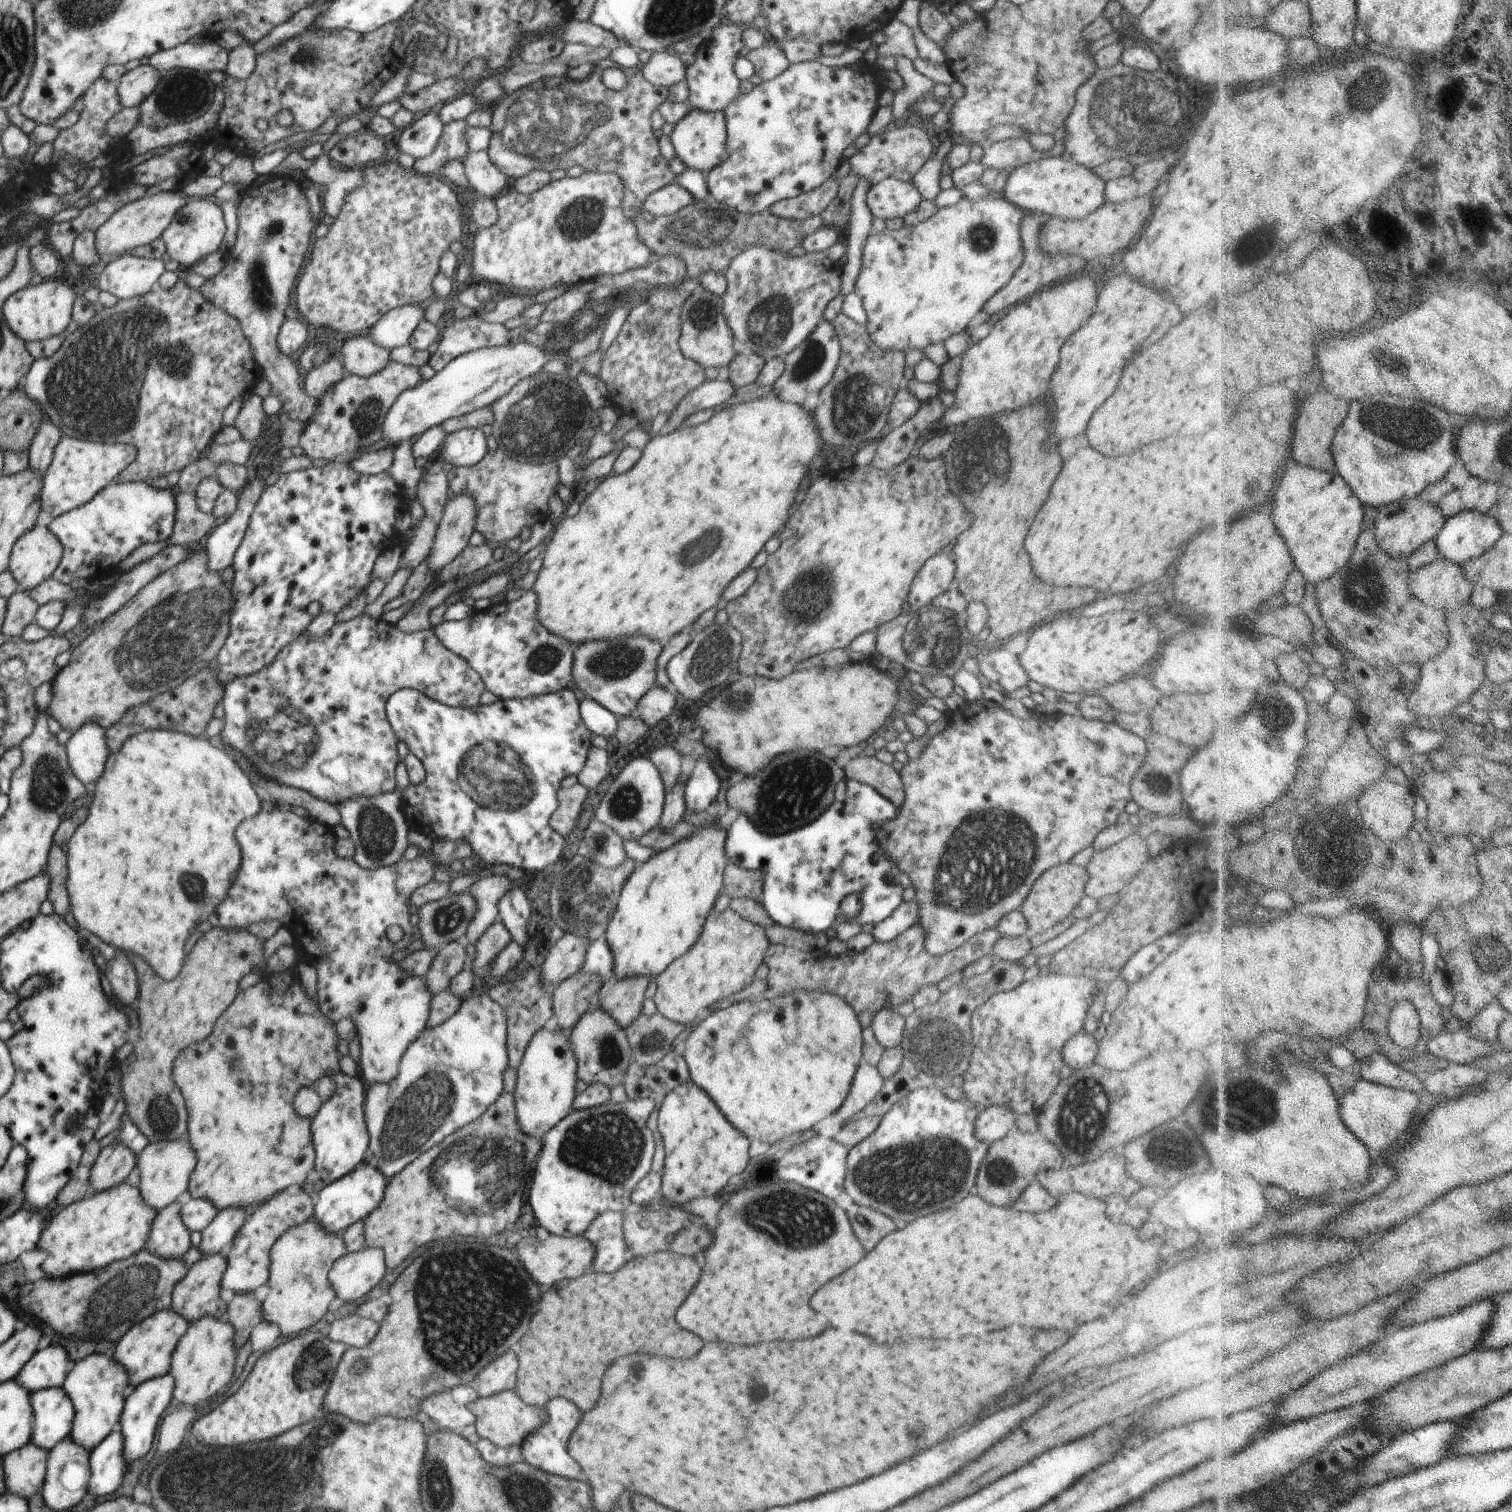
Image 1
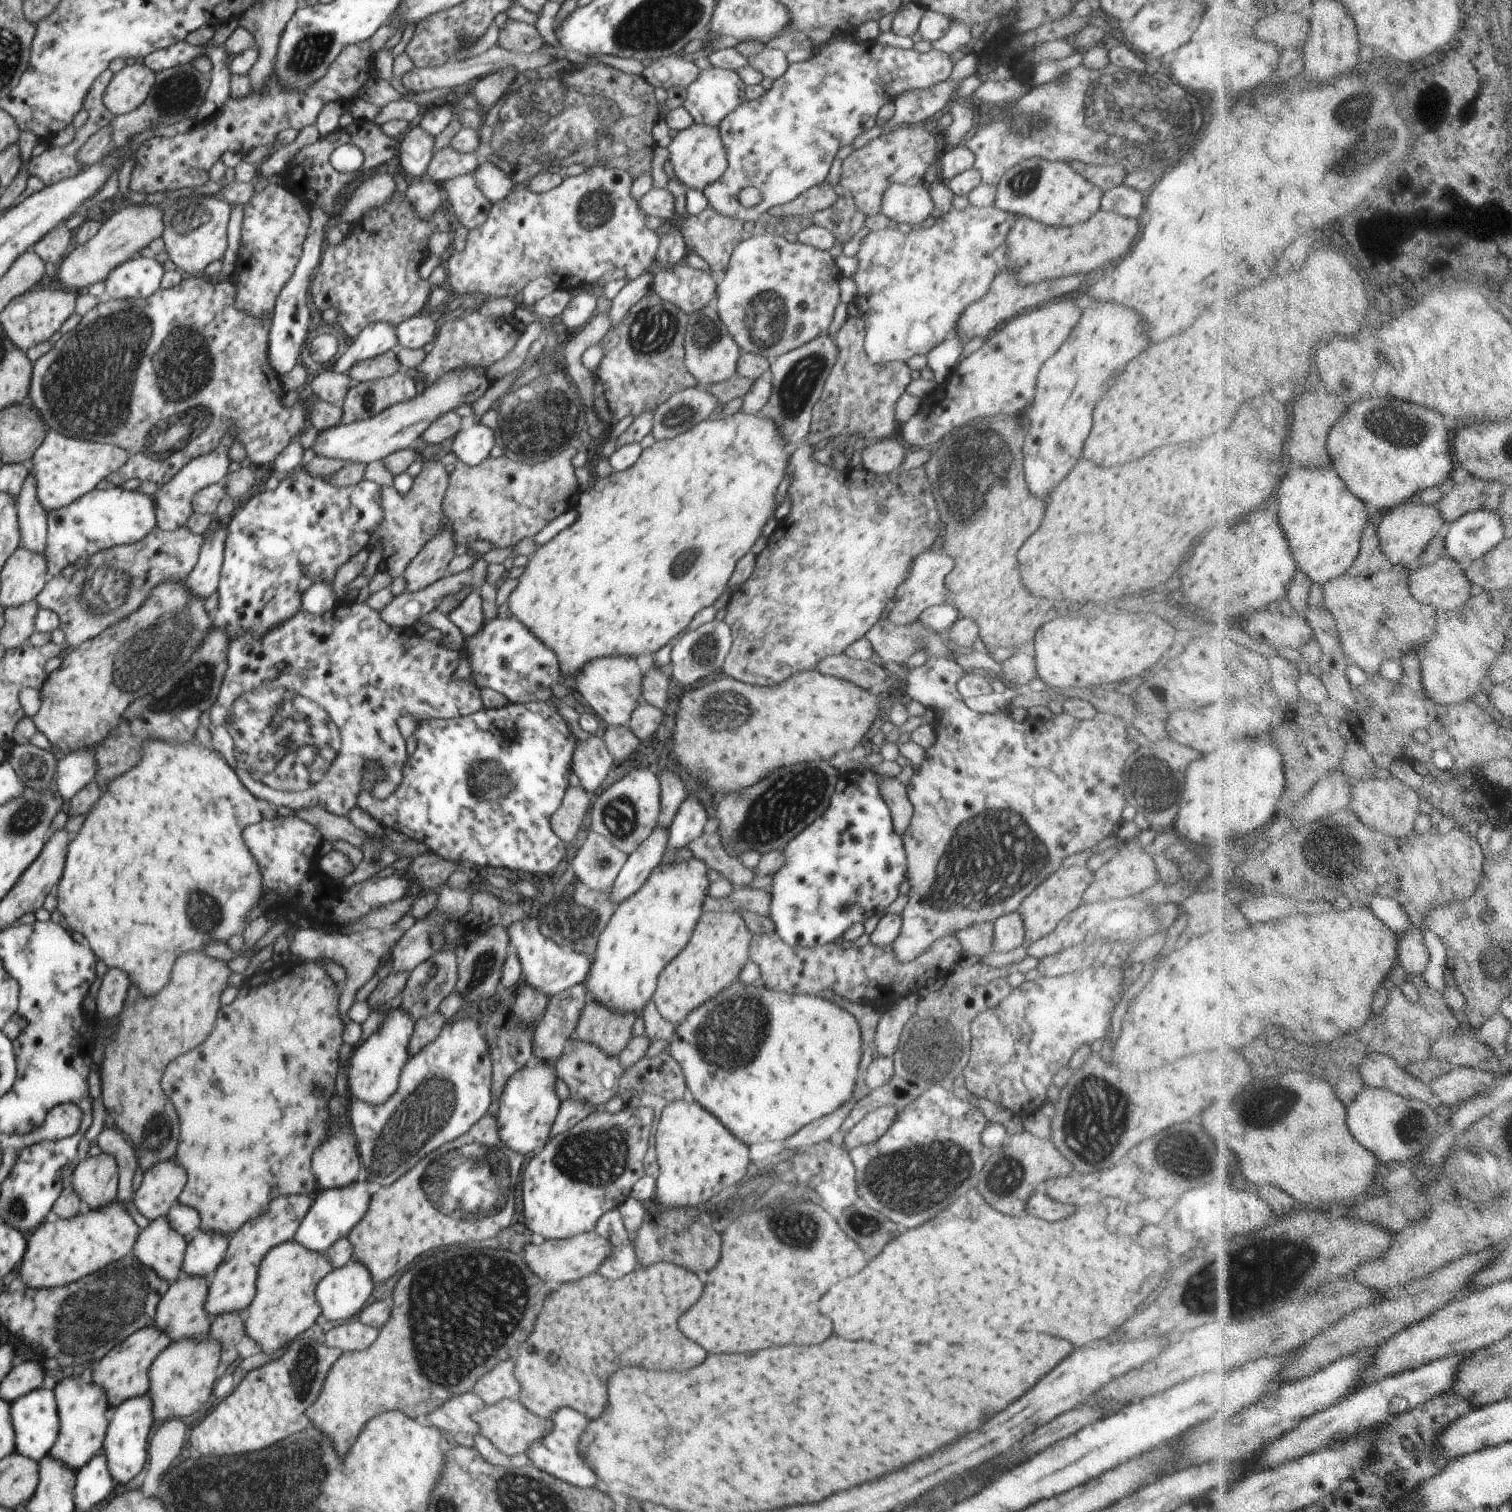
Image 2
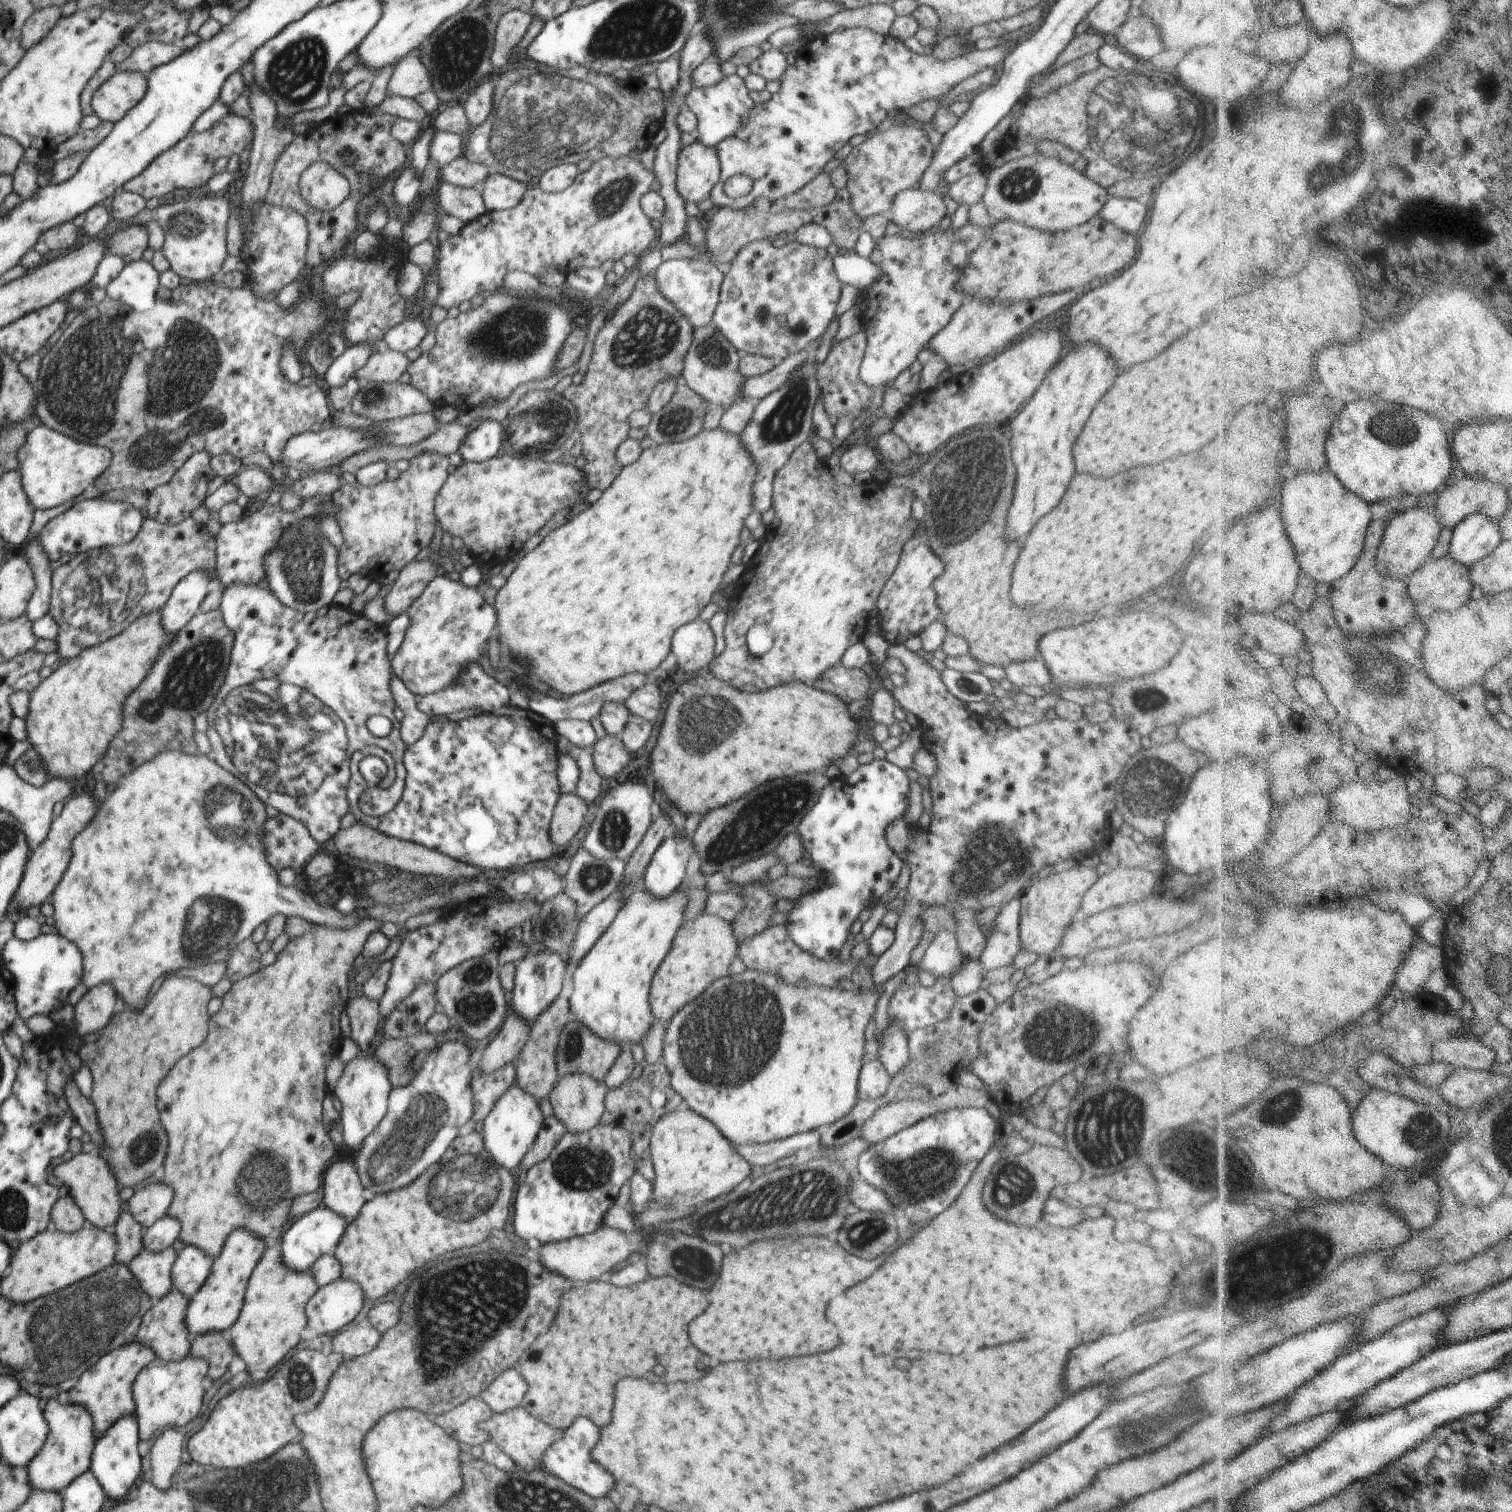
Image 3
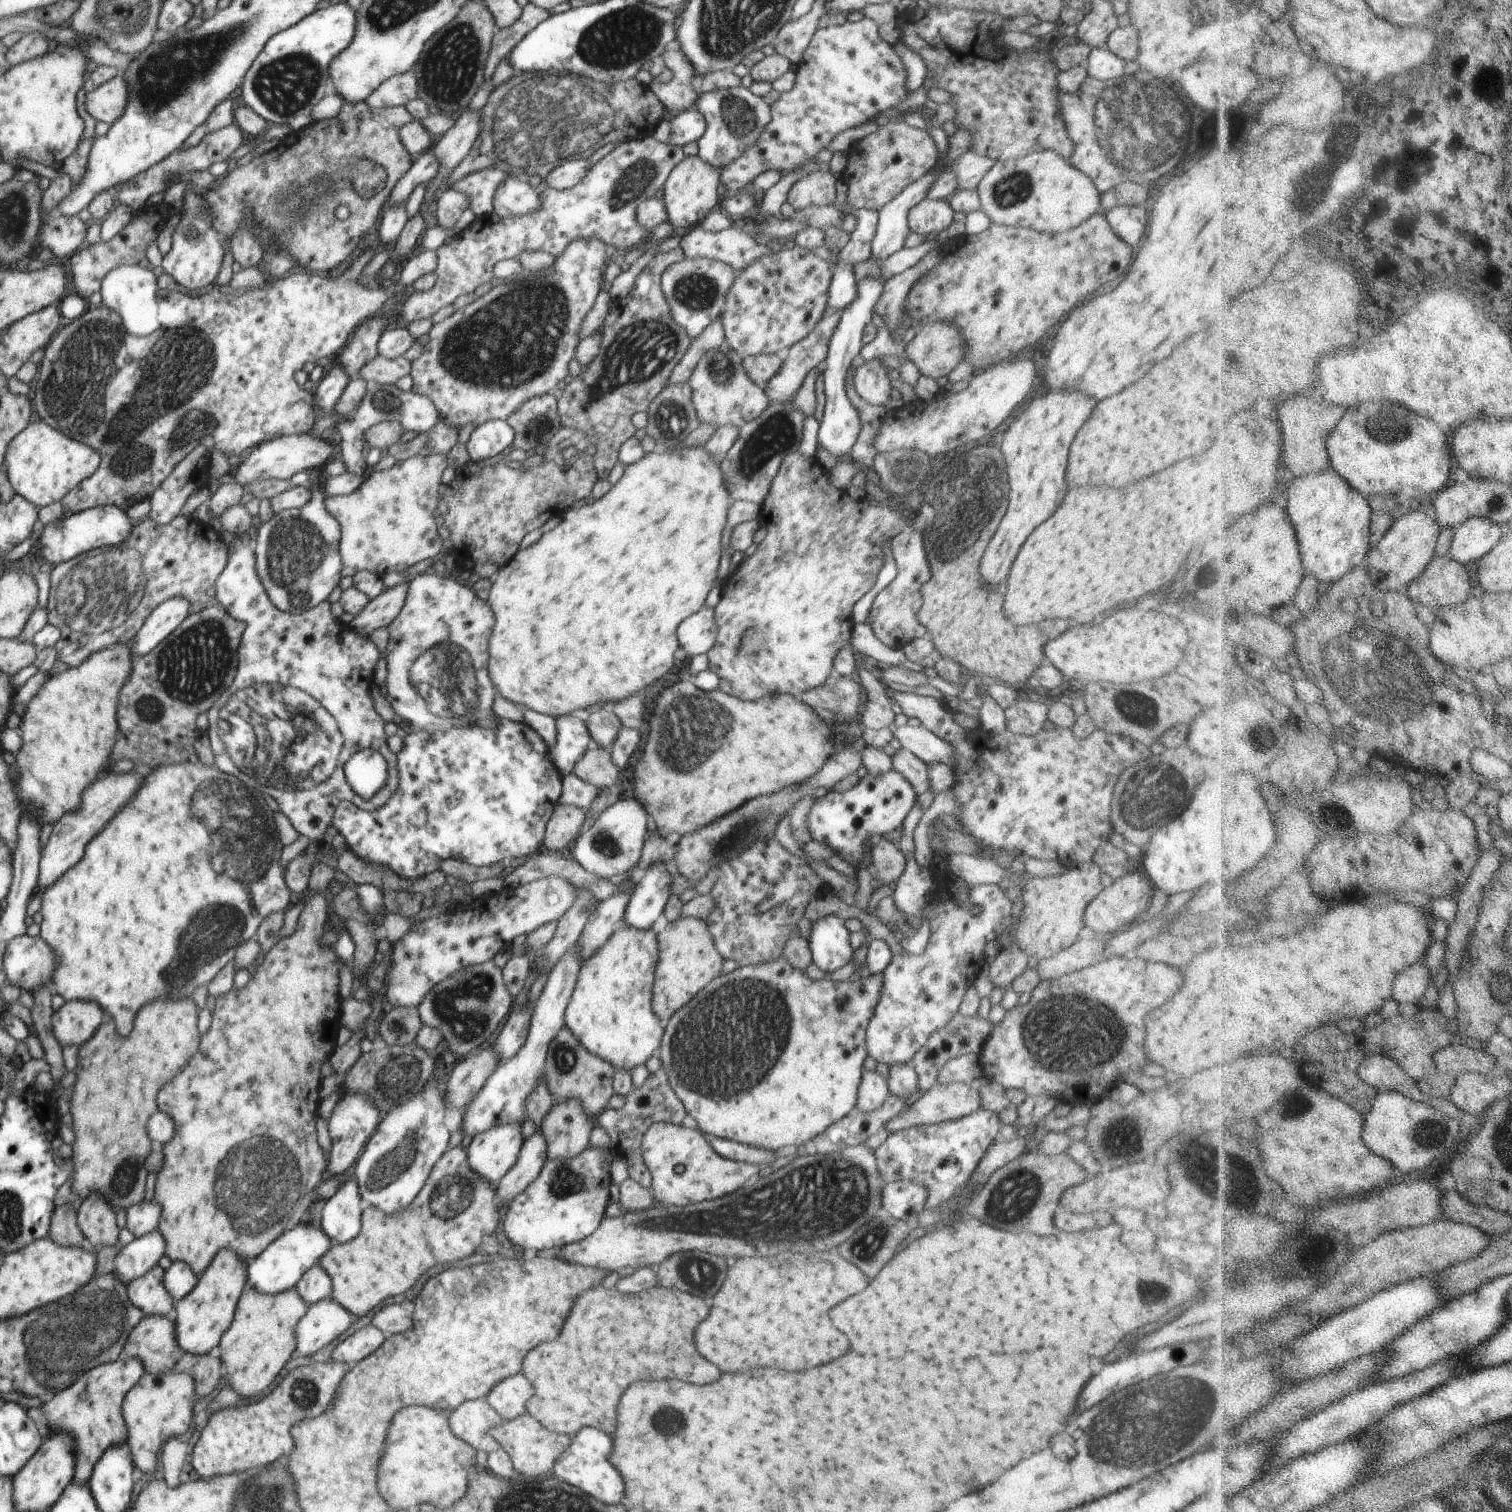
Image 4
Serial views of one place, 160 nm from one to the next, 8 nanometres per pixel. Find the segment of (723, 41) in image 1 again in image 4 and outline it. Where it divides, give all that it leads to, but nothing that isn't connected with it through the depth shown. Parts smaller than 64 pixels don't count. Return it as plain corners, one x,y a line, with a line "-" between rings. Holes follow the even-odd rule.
742,83
739,87
700,93
695,106
707,124
704,134
697,140
698,155
702,160
708,161
708,164
714,165
718,172
751,147
771,116
769,107
761,96
753,95

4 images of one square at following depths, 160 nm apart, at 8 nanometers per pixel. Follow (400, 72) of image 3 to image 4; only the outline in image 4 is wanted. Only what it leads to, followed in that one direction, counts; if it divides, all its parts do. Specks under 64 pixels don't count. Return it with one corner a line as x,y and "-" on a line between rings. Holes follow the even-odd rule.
412,70
385,80
368,98
371,107
405,106
408,101
418,98
419,86

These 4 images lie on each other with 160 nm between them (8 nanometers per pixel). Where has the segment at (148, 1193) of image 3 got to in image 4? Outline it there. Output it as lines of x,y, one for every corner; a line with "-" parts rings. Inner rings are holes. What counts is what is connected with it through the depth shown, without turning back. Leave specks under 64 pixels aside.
144,1198
142,1201
127,1208
126,1228
136,1239
158,1229
161,1206
156,1201

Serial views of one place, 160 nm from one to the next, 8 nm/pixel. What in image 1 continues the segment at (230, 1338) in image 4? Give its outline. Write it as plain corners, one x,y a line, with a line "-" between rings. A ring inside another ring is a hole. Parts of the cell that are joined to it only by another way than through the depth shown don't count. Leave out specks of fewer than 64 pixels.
314,1216
305,1220
302,1224
283,1232
270,1251
271,1267
268,1280
270,1292
261,1302
263,1319
277,1324
284,1336
300,1334
307,1331
310,1326
314,1326
319,1320
322,1320
326,1312
328,1312
328,1308
330,1308
330,1302
337,1296
335,1288
329,1279
330,1271
336,1260
348,1252
347,1244
342,1238
342,1232
338,1234
327,1231

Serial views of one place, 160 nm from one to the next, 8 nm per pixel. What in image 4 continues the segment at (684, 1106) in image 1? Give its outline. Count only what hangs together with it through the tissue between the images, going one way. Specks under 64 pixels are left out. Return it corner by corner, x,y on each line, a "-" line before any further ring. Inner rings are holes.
671,1122
653,1124
641,1142
643,1159
652,1173
650,1186
653,1198
670,1209
711,1201
736,1192
750,1176
756,1176
759,1166
733,1161
720,1156
709,1143
707,1135
698,1129

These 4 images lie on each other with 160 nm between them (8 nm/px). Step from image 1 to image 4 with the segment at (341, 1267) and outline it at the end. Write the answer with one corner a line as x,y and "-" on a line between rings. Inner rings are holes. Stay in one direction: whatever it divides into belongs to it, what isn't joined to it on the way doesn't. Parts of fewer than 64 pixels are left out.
332,1296
307,1306
307,1311
296,1325
296,1351
300,1356
314,1354
340,1334
344,1334
355,1317

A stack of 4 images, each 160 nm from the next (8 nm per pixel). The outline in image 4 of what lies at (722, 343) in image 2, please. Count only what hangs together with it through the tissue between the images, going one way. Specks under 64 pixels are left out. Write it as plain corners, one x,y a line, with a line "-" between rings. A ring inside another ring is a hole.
725,342
722,346
705,352
695,365
688,384
697,417
701,422
700,428
704,423
708,423
713,432
725,424
735,424
741,428
744,423
760,416
770,404
765,388
754,383
745,374
741,361
742,356

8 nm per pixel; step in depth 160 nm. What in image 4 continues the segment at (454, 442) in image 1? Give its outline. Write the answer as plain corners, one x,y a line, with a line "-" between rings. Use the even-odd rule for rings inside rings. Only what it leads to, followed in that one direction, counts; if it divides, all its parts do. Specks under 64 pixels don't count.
489,420
478,425
470,434
467,451
472,461
486,460
507,453
515,439
515,430
503,420

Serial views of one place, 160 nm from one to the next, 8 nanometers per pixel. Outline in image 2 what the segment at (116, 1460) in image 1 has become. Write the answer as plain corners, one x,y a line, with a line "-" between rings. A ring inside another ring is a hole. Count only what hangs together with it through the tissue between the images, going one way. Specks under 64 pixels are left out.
104,1452
93,1456
78,1472
74,1487
75,1510
90,1510
98,1502
102,1504
116,1486
110,1474

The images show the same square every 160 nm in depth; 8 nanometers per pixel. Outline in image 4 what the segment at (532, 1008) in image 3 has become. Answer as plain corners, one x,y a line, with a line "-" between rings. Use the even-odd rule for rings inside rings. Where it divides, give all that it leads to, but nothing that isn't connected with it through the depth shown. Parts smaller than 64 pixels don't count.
514,1004
508,1020
505,1020
502,1032
496,1038
496,1042
490,1046
495,1048
495,1053
500,1060
516,1055
525,1045
531,1027
532,1015
533,1010
530,1007

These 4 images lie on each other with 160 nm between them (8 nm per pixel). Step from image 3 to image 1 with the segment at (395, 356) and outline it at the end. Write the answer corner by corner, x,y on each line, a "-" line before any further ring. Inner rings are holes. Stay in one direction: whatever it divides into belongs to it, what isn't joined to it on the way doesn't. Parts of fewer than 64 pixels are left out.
369,335
346,340
340,354
345,372
361,377
375,375
390,360
390,351
374,344

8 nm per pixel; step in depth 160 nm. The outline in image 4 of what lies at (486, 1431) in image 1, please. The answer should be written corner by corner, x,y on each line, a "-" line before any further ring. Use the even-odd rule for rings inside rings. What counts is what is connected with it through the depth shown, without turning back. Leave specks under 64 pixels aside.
528,1414
517,1416
509,1421
502,1420
498,1426
489,1430
489,1434
500,1443
501,1448
510,1456
514,1468
524,1476
542,1476
546,1472
550,1472
556,1459
563,1454
570,1444
568,1436
550,1432
548,1428
544,1428
540,1422
536,1422

